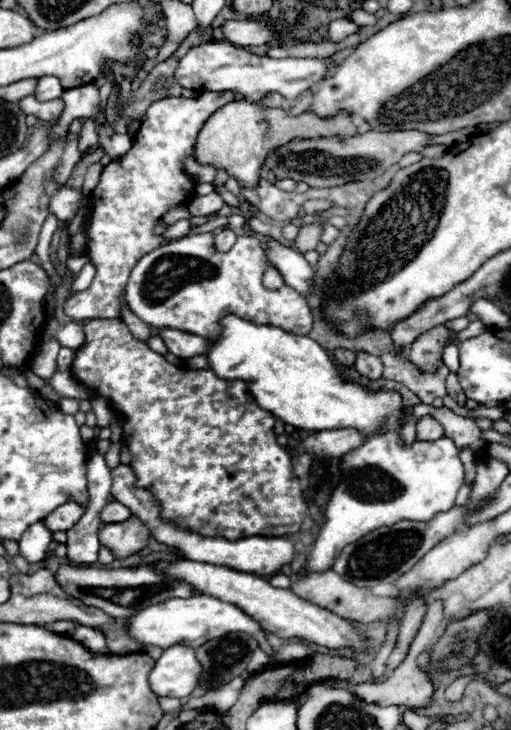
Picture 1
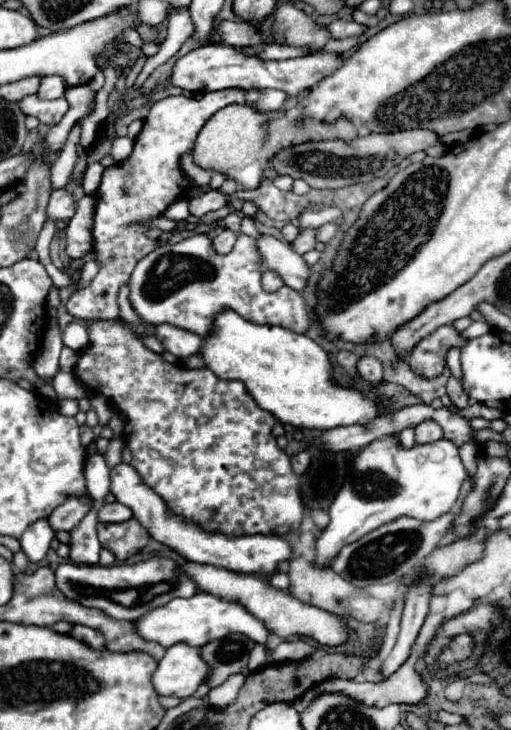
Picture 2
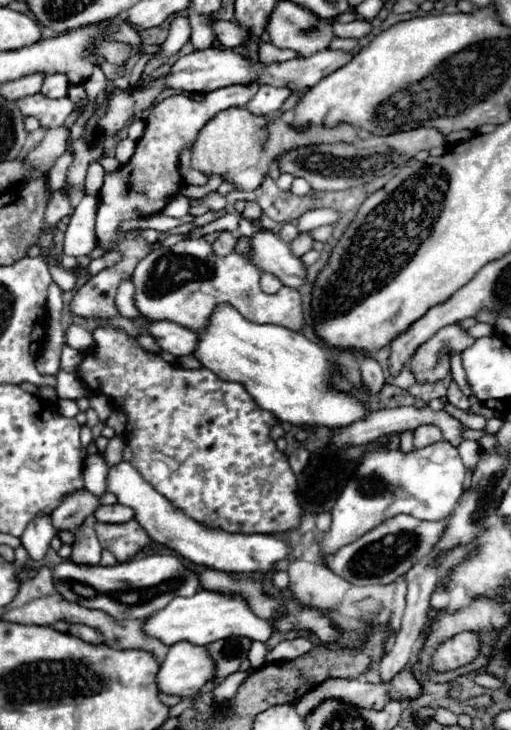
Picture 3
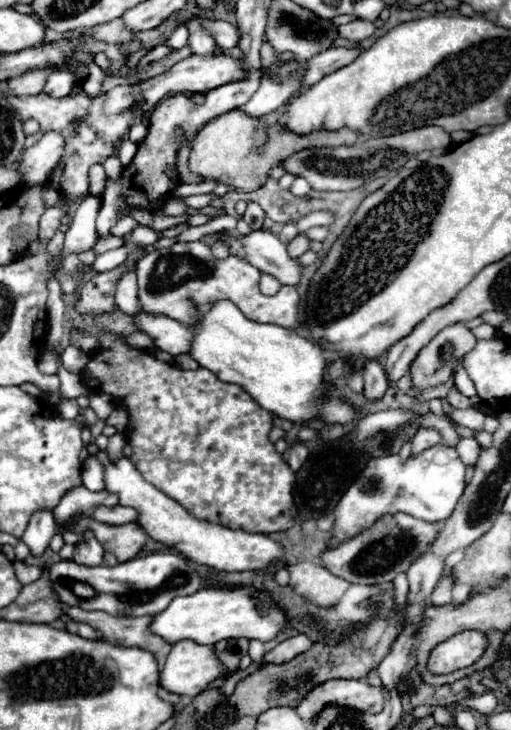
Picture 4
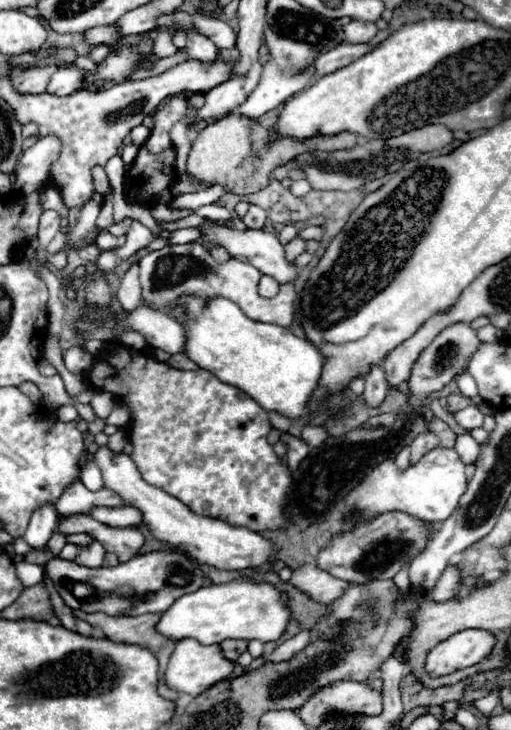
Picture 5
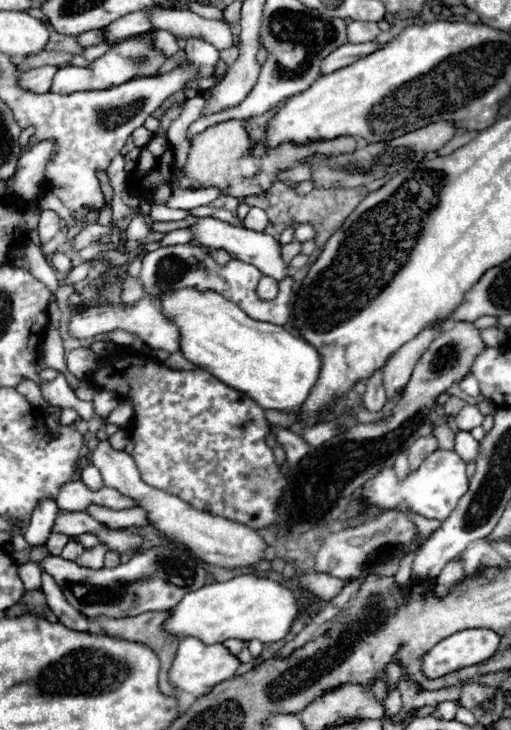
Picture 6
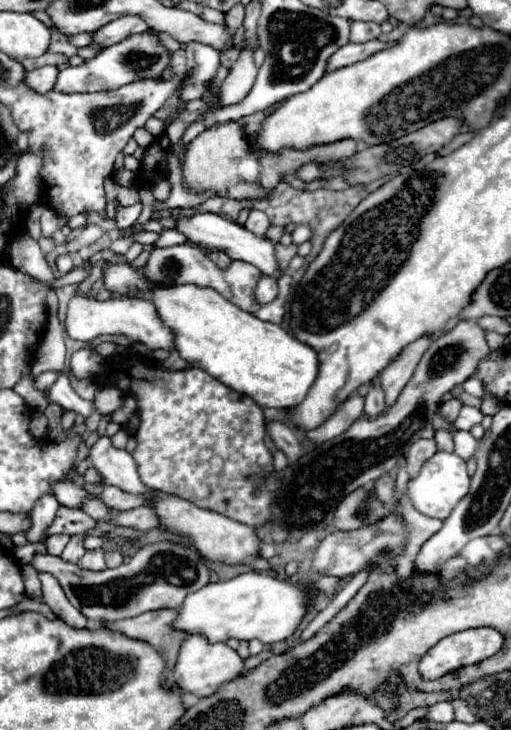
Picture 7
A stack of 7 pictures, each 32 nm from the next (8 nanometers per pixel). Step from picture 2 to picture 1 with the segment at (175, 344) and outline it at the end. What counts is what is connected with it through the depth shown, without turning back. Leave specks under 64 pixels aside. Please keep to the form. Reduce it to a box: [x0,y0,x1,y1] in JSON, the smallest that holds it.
[160,328,208,358]

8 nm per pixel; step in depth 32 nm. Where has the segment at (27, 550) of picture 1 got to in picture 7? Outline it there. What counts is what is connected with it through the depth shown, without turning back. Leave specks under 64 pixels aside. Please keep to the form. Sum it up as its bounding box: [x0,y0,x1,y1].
[26,494,58,542]

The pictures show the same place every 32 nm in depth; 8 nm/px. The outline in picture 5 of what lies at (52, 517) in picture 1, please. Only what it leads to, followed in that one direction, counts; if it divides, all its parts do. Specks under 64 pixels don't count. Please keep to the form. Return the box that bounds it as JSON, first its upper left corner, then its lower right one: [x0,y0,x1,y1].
[58,480,126,516]

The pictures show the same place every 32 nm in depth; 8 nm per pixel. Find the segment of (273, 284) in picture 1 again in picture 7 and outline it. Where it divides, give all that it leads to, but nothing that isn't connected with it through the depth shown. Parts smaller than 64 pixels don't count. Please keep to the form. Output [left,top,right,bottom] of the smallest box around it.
[254,276,278,304]

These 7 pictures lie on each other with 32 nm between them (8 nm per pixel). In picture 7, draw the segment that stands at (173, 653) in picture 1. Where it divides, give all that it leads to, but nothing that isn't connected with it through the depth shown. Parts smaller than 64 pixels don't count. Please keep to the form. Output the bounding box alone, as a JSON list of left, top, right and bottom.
[172,634,246,698]

